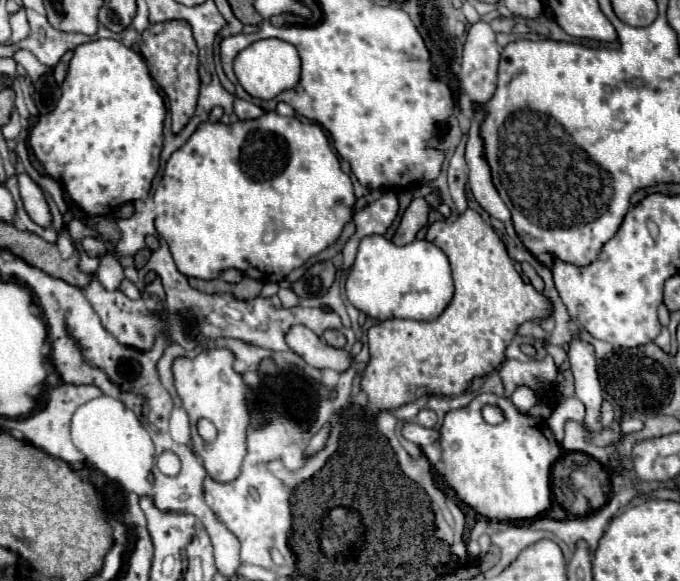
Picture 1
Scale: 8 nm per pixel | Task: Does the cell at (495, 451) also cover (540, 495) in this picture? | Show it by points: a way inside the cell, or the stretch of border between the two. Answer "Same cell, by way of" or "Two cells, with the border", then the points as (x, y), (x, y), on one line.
Same cell, by way of (539, 482)

